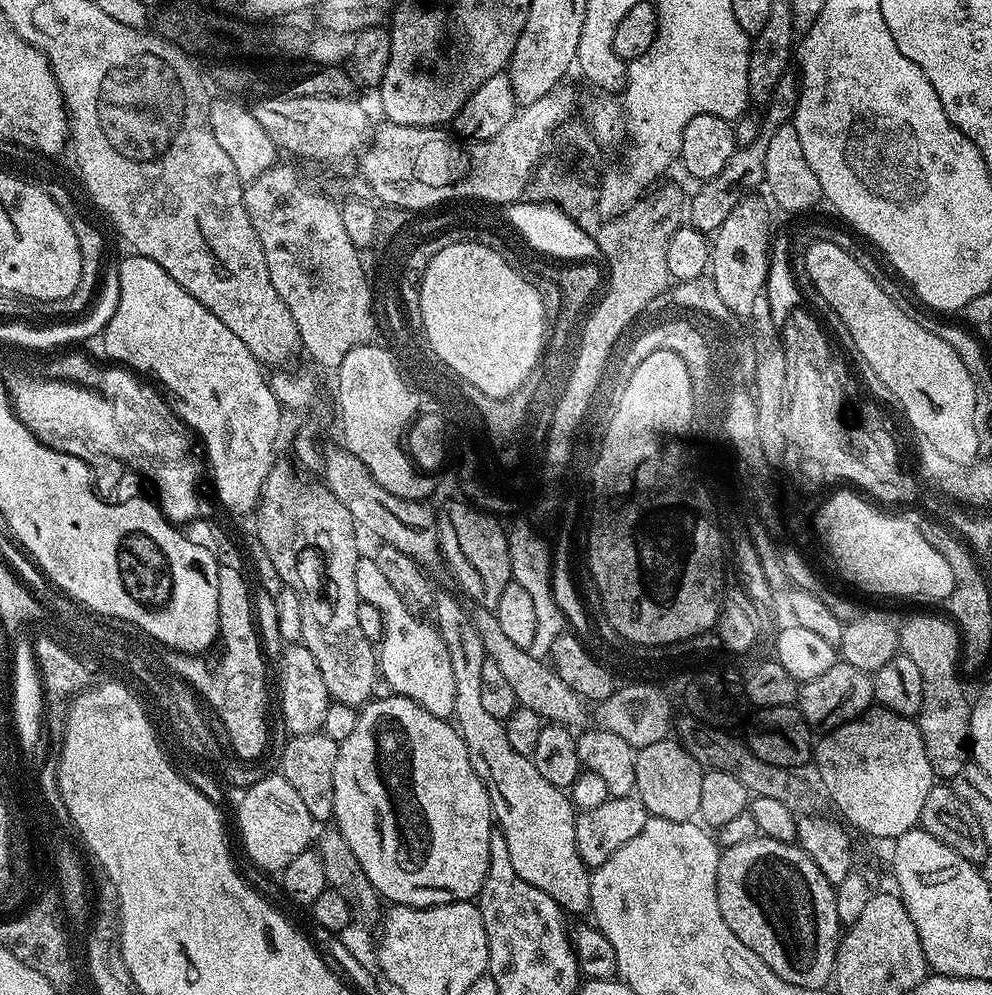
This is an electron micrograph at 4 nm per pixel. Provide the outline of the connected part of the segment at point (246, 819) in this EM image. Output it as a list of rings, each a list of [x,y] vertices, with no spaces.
[[[273,774],[273,776],[264,776],[261,778],[253,779],[252,783],[247,785],[243,789],[244,797],[240,800],[240,805],[236,808],[236,824],[240,827],[240,840],[244,843],[244,852],[253,860],[255,867],[264,874],[280,874],[283,873],[286,866],[290,866],[290,862],[294,862],[294,858],[298,858],[298,854],[309,851],[314,844],[314,836],[312,840],[312,827],[314,827],[314,821],[310,810],[306,810],[306,805],[302,802],[302,797],[296,793],[294,786],[290,786],[290,782],[286,782],[286,778],[279,774]]]

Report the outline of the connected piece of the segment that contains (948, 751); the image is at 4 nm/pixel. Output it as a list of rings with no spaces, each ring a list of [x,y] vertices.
[[[912,616],[904,625],[901,623],[898,648],[903,655],[910,657],[918,670],[922,670],[922,706],[918,723],[926,746],[926,758],[930,758],[932,775],[941,781],[951,782],[954,774],[970,762],[972,710],[970,696],[968,700],[960,685],[960,634],[951,619],[941,616]]]

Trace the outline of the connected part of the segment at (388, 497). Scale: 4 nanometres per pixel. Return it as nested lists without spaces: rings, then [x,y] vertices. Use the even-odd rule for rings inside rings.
[[[329,443],[324,449],[324,467],[322,469],[323,483],[328,489],[350,510],[352,519],[361,529],[364,528],[372,536],[377,536],[377,541],[394,546],[402,550],[410,558],[414,558],[421,566],[440,564],[440,522],[435,511],[431,512],[423,500],[403,500],[398,494],[390,494],[390,490],[378,486],[374,482],[374,474],[362,466],[350,450],[339,443]],[[337,444],[337,445],[336,445]]]

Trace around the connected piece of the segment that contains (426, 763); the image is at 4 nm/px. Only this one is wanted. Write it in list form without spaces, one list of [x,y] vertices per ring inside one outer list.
[[[387,694],[379,700],[373,699],[359,709],[358,726],[350,733],[350,738],[340,741],[338,762],[334,765],[334,810],[332,820],[346,840],[347,846],[354,852],[354,857],[361,864],[367,878],[376,888],[381,897],[392,904],[405,904],[415,908],[429,908],[453,904],[459,900],[475,901],[482,890],[482,882],[490,866],[490,834],[494,831],[494,817],[492,803],[484,780],[474,770],[470,762],[470,754],[466,750],[466,742],[459,731],[445,717],[430,714],[418,702],[405,696]]]

